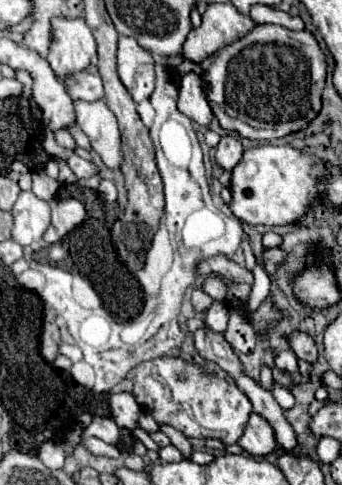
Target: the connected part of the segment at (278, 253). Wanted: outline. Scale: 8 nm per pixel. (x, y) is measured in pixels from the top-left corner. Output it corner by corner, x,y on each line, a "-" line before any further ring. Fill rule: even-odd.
266,248
262,254
262,266
270,276
276,274
276,268
284,262
286,262
286,252
282,248

